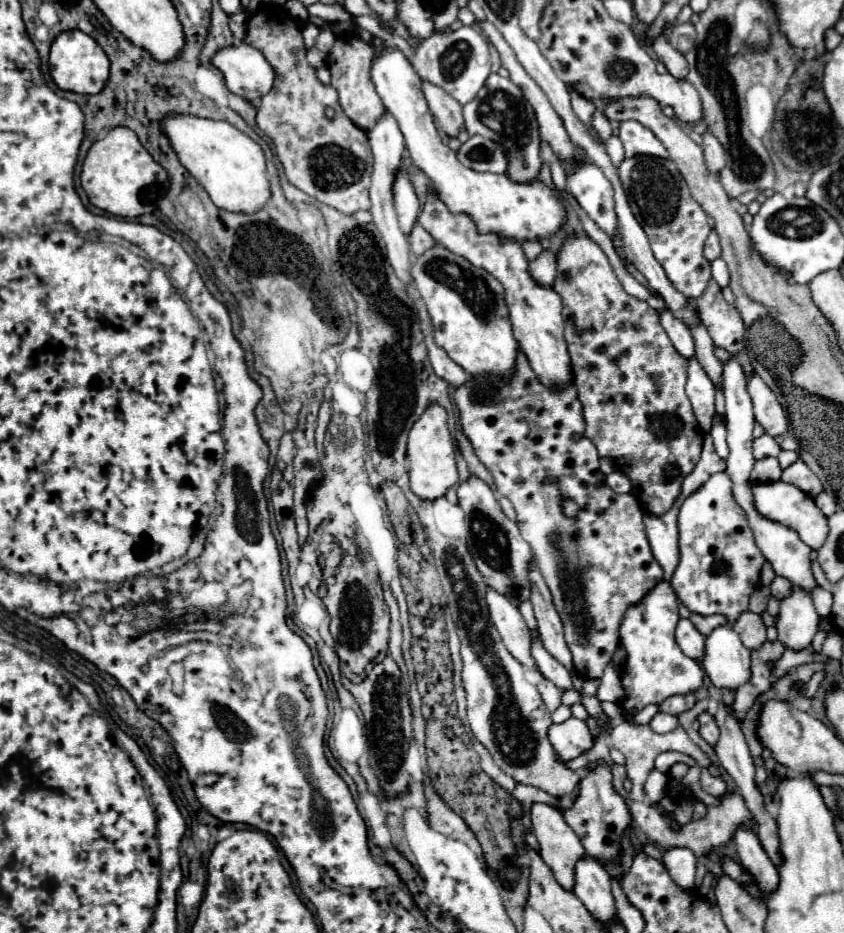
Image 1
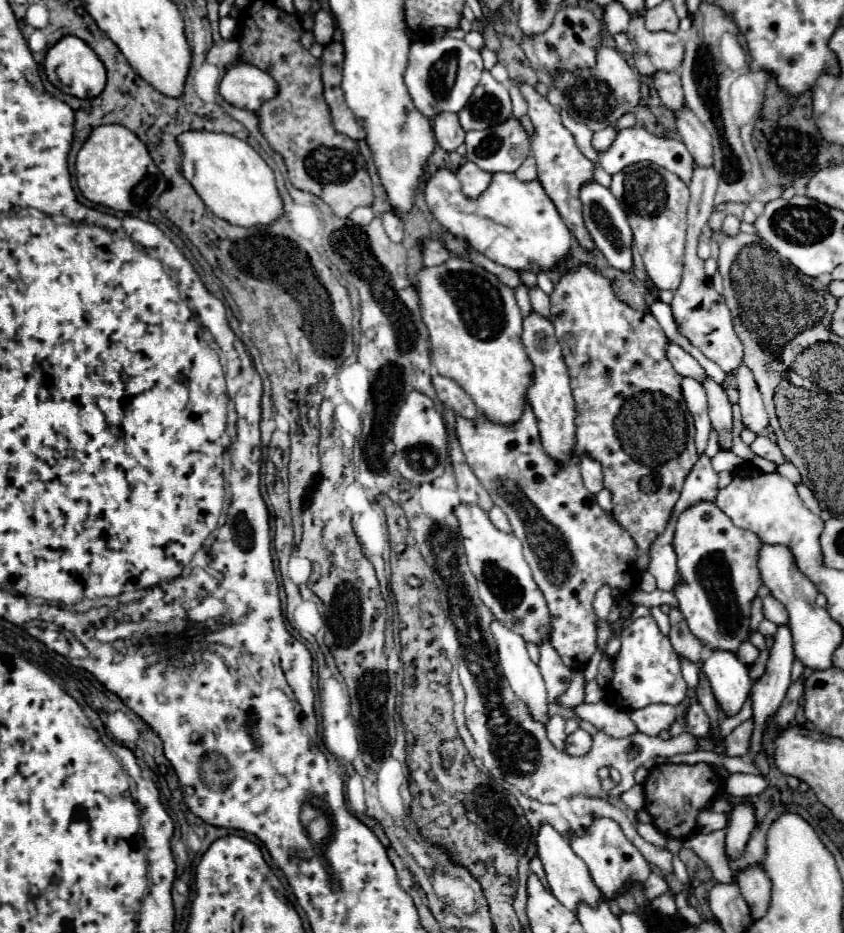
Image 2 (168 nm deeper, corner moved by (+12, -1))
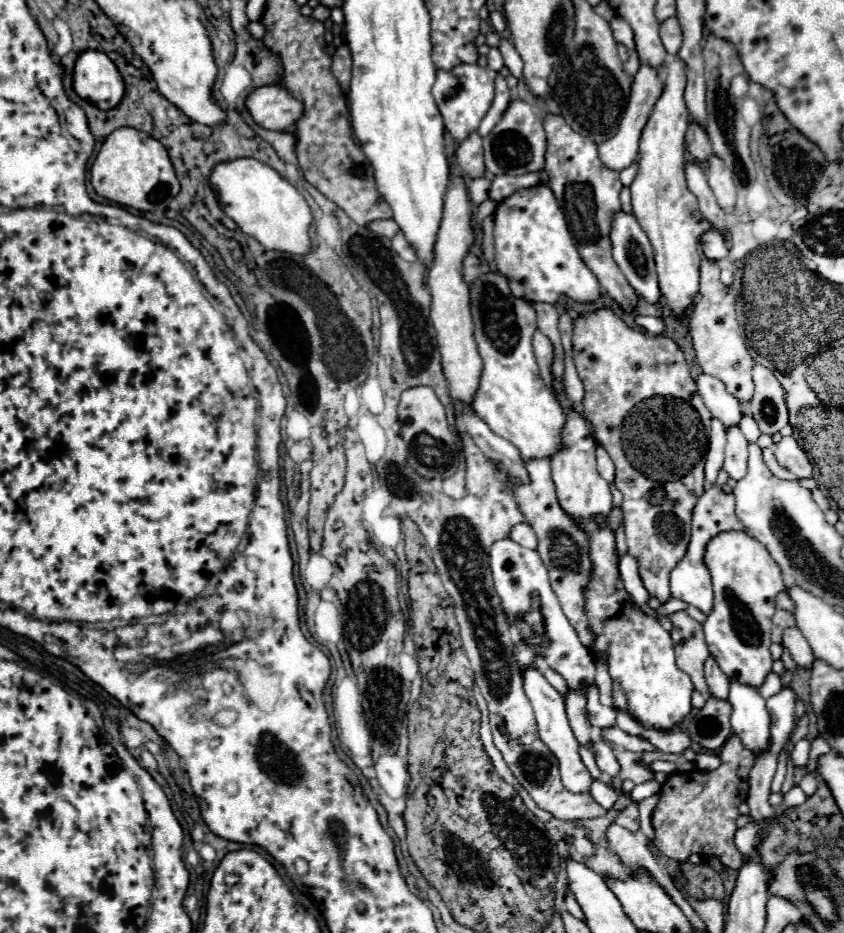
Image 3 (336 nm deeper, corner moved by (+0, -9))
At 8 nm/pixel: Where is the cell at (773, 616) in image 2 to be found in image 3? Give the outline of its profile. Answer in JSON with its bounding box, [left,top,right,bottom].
[782,628,814,668]

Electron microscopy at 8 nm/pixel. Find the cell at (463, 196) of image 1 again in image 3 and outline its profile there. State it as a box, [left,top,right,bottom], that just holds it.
[494,184,600,304]

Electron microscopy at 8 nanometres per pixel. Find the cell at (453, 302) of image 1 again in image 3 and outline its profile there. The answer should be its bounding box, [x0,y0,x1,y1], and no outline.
[470,272,564,458]

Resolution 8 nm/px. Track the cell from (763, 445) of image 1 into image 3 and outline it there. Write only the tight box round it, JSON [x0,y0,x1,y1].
[774,436,812,478]

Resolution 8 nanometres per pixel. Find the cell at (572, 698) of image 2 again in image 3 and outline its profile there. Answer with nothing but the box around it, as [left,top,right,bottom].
[586,684,616,728]

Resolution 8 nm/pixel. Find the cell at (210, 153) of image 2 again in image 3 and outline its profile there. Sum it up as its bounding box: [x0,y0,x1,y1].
[210,158,312,254]

